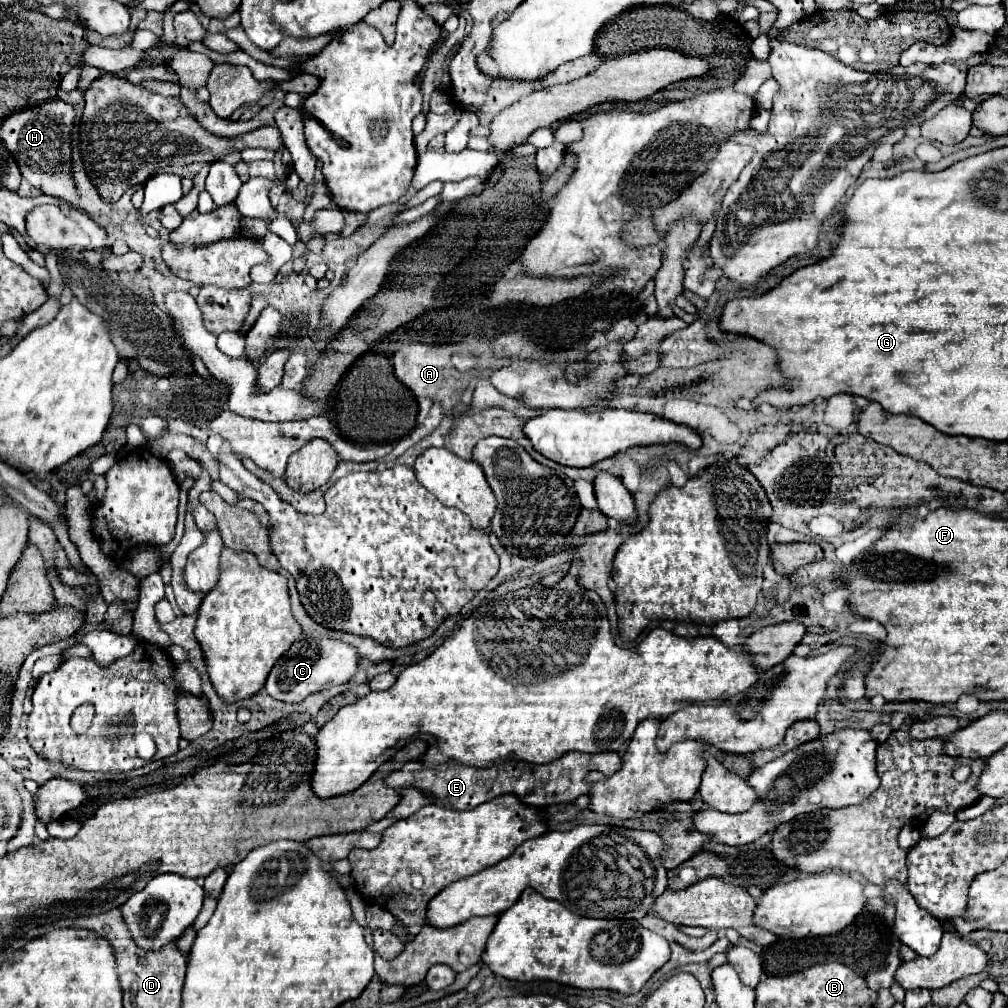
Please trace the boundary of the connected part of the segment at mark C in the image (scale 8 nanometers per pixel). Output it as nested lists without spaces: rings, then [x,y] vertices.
[[[314,638],[310,642],[300,640],[292,644],[292,648],[276,662],[272,672],[268,674],[264,688],[274,700],[298,704],[308,694],[316,694],[332,686],[346,684],[356,674],[356,668],[358,668],[358,652],[352,646],[328,638]]]

